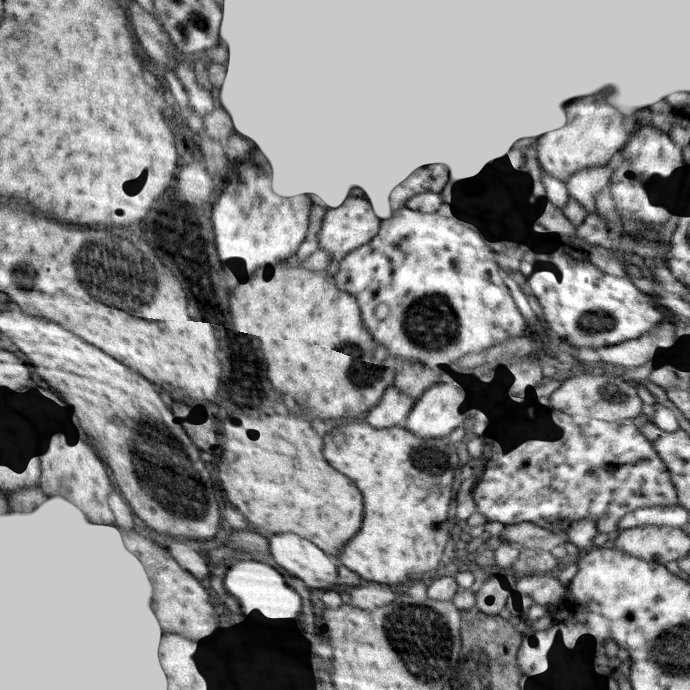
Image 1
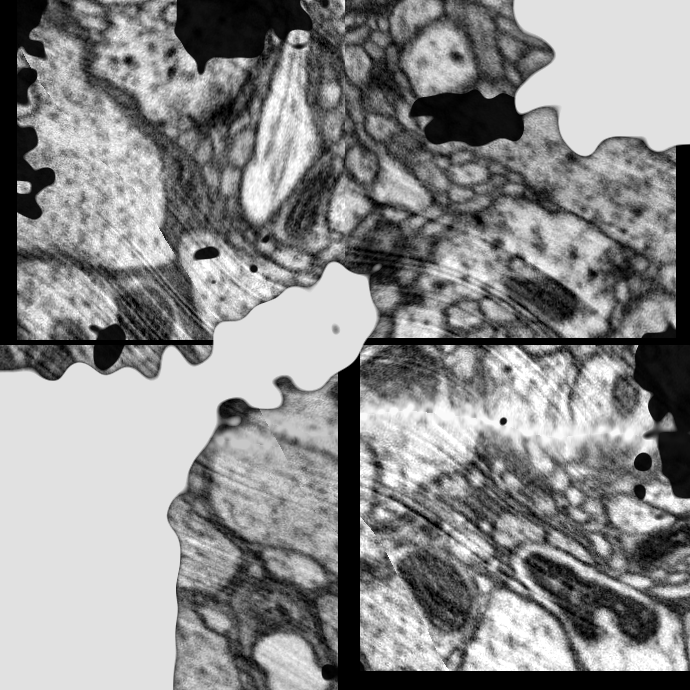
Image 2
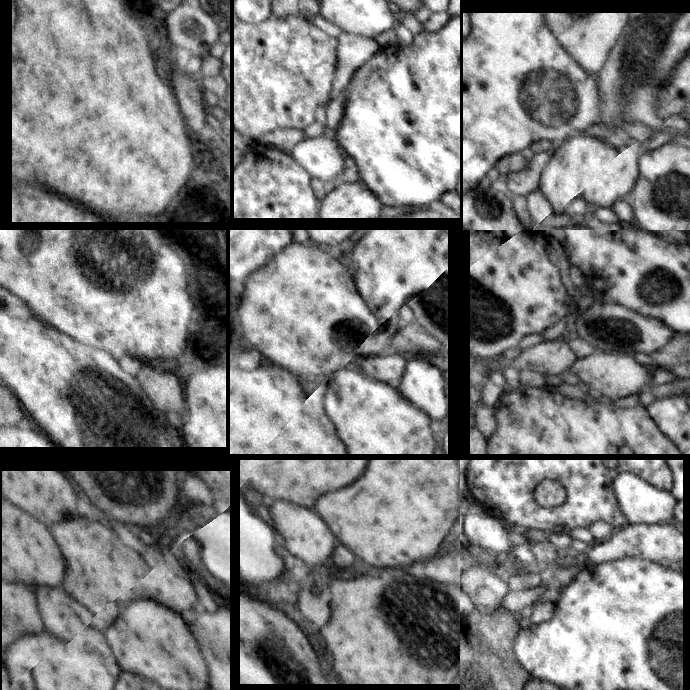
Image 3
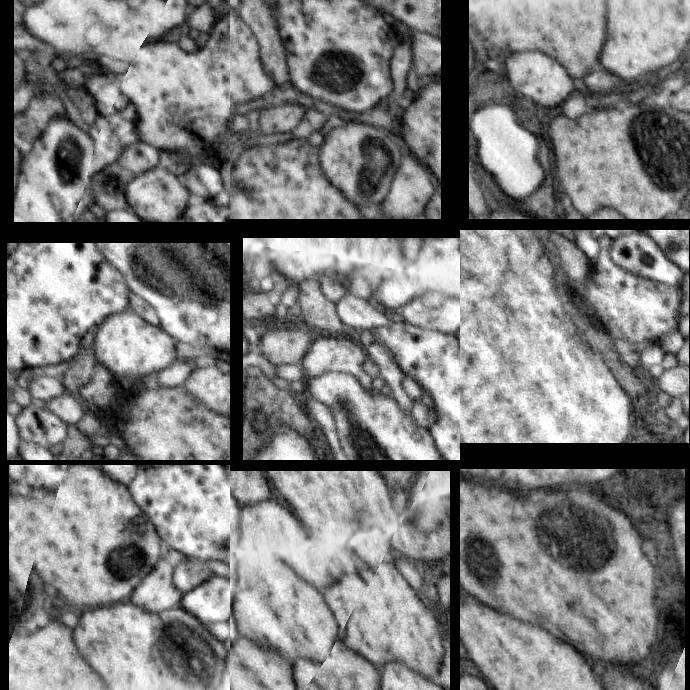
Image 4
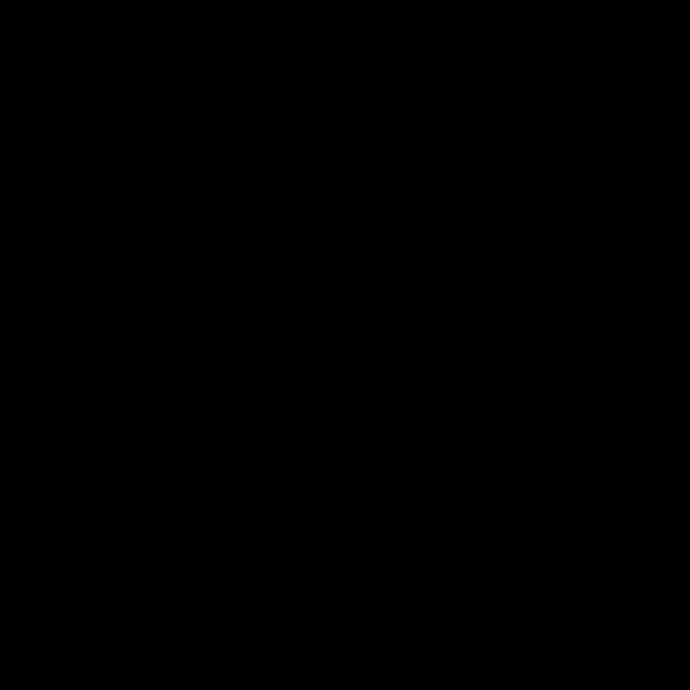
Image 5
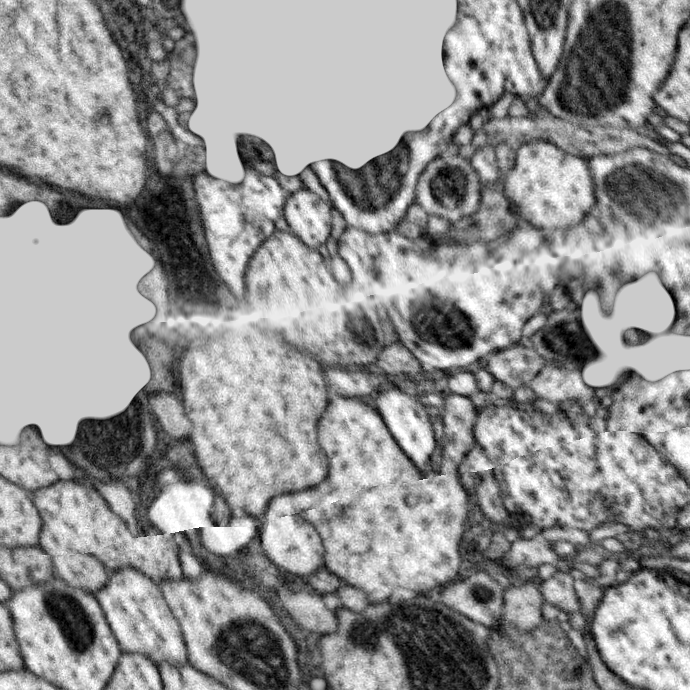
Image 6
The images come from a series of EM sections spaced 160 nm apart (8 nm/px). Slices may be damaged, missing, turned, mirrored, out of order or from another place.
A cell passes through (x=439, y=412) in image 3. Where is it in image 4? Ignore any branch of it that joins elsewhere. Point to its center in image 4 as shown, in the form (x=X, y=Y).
(x=218, y=600)

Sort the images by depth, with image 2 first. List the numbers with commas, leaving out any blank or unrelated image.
2, 4, 1, 3, 6

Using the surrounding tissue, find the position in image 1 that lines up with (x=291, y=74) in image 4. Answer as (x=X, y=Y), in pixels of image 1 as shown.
(x=527, y=329)

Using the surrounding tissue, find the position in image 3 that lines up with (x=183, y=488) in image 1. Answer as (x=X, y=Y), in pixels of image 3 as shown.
(x=159, y=500)

